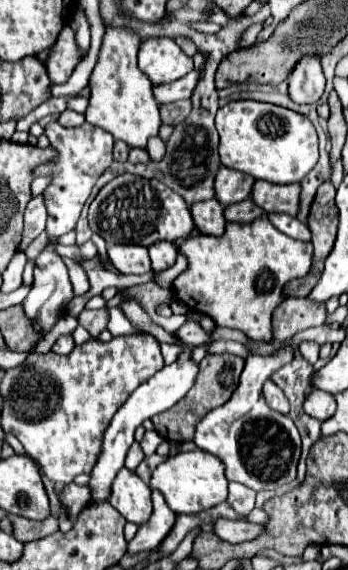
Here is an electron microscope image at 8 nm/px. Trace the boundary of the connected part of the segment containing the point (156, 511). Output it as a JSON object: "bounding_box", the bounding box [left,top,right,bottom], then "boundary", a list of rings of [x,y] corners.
{"bounding_box":[127,492,175,554],"boundary":[[[153,492],[153,514],[149,522],[139,526],[135,538],[127,544],[127,554],[139,554],[141,550],[153,550],[169,534],[175,522],[175,512],[167,506],[163,494]]]}

